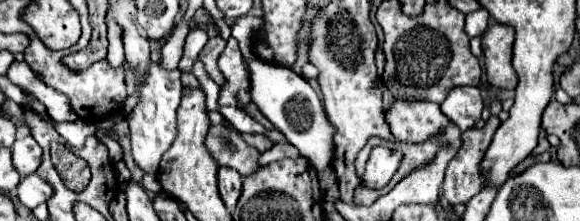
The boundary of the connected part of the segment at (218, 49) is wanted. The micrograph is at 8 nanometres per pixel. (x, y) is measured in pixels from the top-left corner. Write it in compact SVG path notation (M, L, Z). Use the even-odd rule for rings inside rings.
M212 37L212 39L204 45L204 49L200 51L200 57L198 57L198 59L204 63L204 69L206 69L208 77L210 77L216 85L220 85L220 87L226 83L226 79L224 79L224 75L218 73L216 59L218 59L218 55L222 53L224 47L226 47L226 41L224 41L222 37Z

